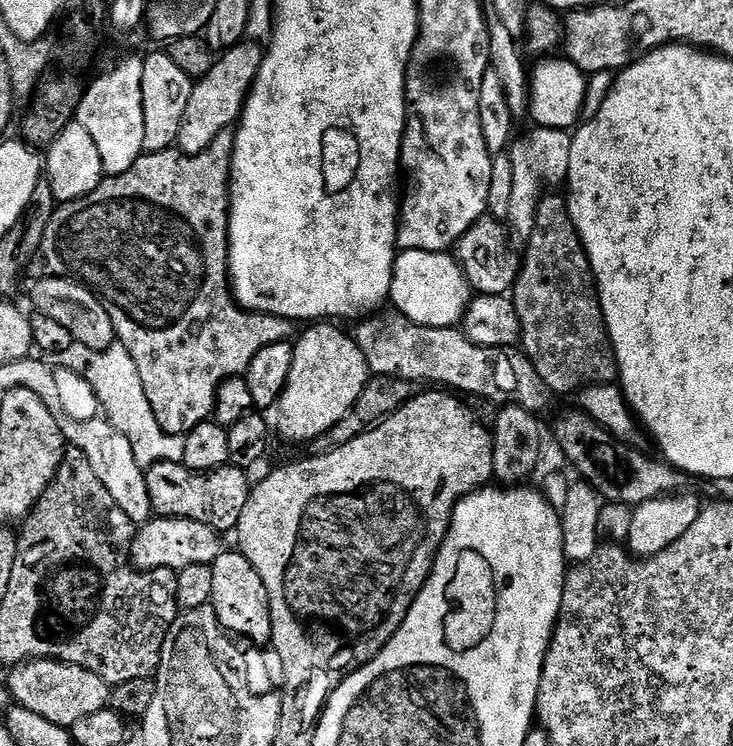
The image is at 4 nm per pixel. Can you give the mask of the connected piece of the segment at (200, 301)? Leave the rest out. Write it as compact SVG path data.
M232 128L222 130L214 142L202 154L187 156L175 147L164 152L144 152L126 170L117 176L108 176L90 194L77 200L61 203L56 213L50 218L50 226L46 226L46 234L42 238L42 246L34 254L27 275L33 281L49 280L55 276L77 281L92 291L104 304L106 314L110 314L110 322L116 331L116 340L134 358L134 366L138 366L138 378L142 378L142 390L146 390L146 398L154 410L154 424L160 432L168 432L171 436L184 436L194 426L205 423L216 411L216 392L220 383L231 376L244 376L250 362L254 362L254 354L258 350L266 350L266 346L282 344L293 339L293 321L281 316L265 316L262 312L249 312L236 303L228 278L228 189L232 183L232 155L236 133Z

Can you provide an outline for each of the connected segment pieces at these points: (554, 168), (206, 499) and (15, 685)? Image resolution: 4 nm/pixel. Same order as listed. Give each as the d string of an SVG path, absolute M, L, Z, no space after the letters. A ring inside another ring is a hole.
M533 127L533 132L525 140L513 139L510 144L510 155L514 166L510 210L506 217L507 227L513 237L527 242L534 234L534 218L538 218L538 202L546 194L547 184L563 185L568 179L570 170L570 146L572 132L562 128Z
M180 462L153 464L146 472L146 490L150 494L153 513L160 518L193 520L215 528L221 534L231 533L236 527L250 491L249 473L242 468L225 466L212 472L191 473Z
M30 660L17 664L11 669L8 676L8 688L17 705L28 710L34 710L34 714L42 714L42 718L49 719L58 726L71 730L74 722L82 718L90 718L90 714L98 714L103 708L108 707L108 694L110 686L96 672L83 668L77 664L68 664L65 660Z

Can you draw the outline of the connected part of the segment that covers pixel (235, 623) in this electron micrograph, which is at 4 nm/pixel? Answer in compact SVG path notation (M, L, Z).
M238 550L221 551L213 562L213 593L211 606L214 607L217 620L228 634L237 632L245 636L253 645L268 646L272 642L272 615L270 614L270 598L266 594L266 586L262 578L258 578L258 570Z

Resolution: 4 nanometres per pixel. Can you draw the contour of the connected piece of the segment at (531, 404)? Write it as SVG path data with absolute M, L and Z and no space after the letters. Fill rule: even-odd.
M395 310L377 311L375 314L361 319L355 325L354 339L368 363L372 376L397 376L403 380L423 382L429 380L429 385L443 386L457 393L469 392L472 396L481 396L484 400L493 400L496 406L519 404L526 411L542 414L548 408L550 393L548 388L538 378L534 366L519 347L515 348L483 348L465 338L459 327L431 328L410 322L401 312Z

